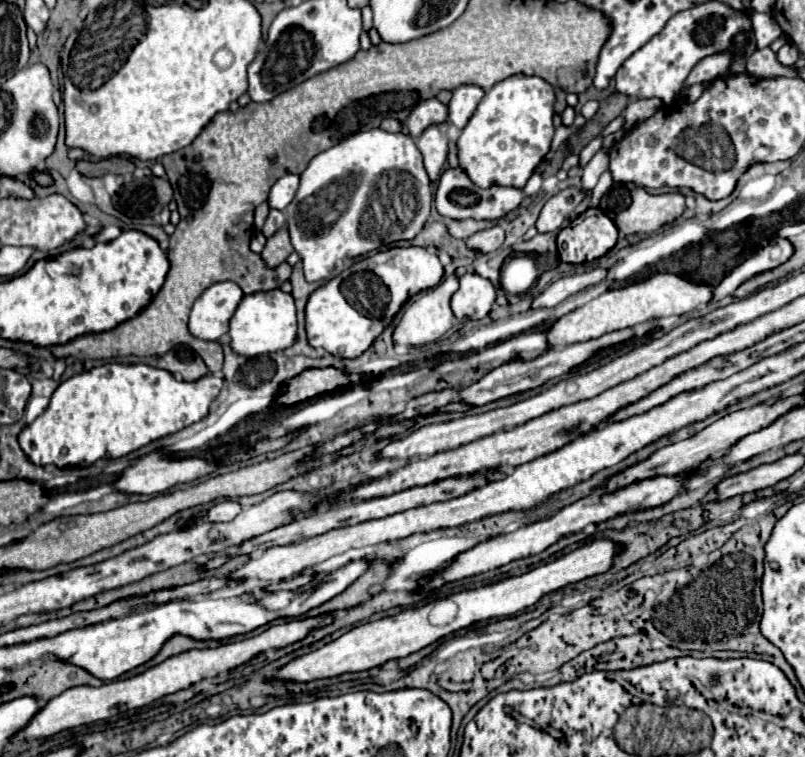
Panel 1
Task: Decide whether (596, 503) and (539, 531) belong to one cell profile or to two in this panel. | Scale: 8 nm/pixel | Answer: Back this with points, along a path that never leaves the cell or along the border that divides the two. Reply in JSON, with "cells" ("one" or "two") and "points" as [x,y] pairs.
{"cells":"one","points":[[584,512]]}

